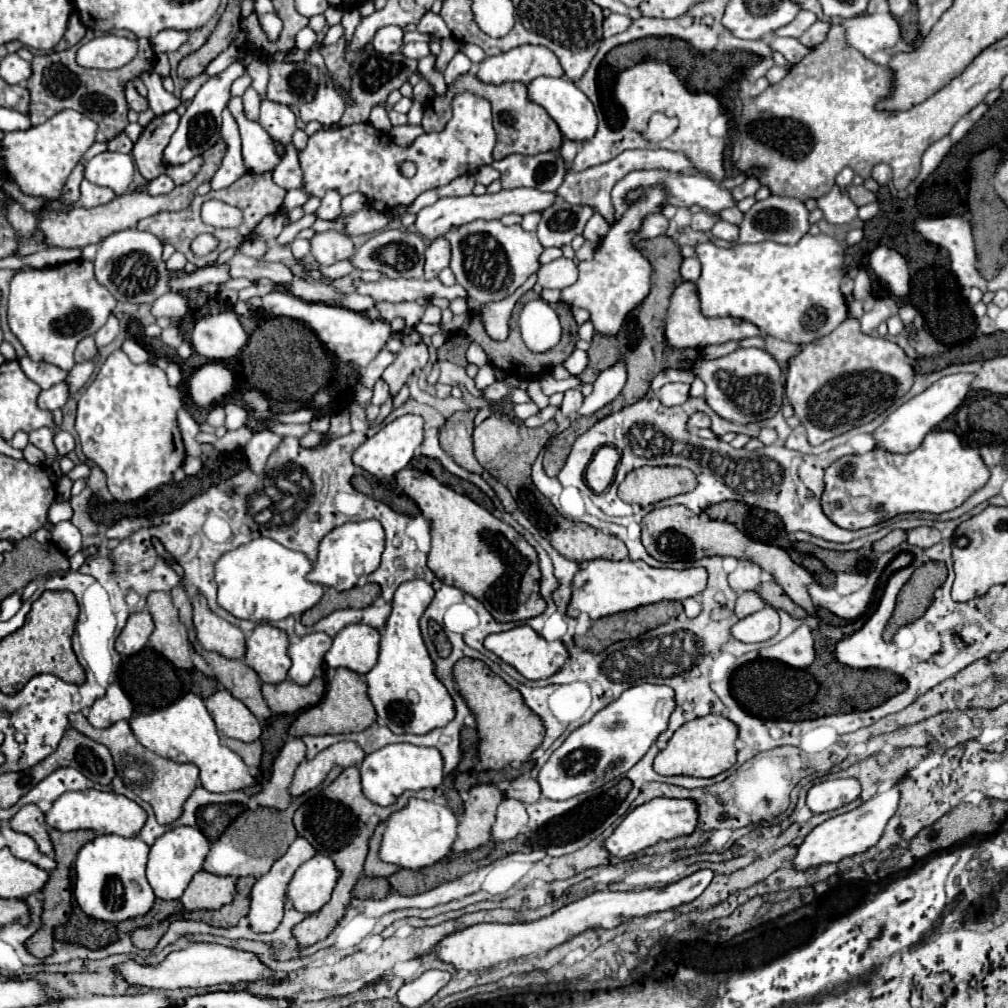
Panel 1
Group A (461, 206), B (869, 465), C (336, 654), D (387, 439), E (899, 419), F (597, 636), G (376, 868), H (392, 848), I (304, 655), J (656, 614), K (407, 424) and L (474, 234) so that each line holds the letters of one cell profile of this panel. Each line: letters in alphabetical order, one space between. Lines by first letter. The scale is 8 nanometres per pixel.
A
B
C
D K
E
F J
G
H
I
L

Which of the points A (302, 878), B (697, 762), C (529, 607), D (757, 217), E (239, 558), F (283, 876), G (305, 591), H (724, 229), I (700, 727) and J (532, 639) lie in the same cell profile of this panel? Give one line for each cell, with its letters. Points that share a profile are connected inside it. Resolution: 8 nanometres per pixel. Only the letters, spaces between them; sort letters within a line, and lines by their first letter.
A
B I
C
D
E G
F
H
J

